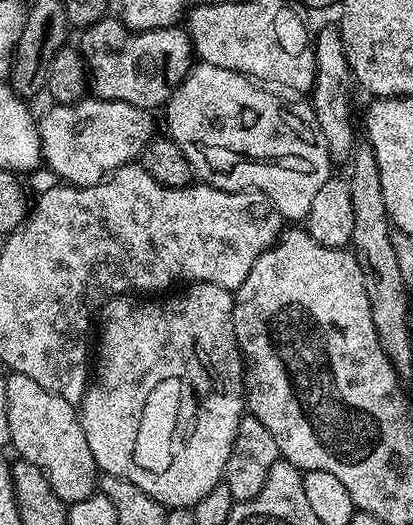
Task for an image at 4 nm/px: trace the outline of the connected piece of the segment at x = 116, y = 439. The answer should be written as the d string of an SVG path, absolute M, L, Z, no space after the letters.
M194 283L187 288L188 295L172 295L169 294L165 303L151 303L148 297L113 297L100 308L98 312L98 327L100 323L100 348L97 349L96 355L94 351L94 374L91 376L90 382L84 396L80 398L78 410L80 413L80 424L82 425L82 433L86 433L86 445L90 445L90 453L94 453L94 461L97 468L103 474L113 475L119 479L130 481L130 485L138 485L138 489L142 489L142 493L150 493L150 497L154 497L154 501L158 501L164 507L169 509L174 507L193 507L198 501L202 501L202 497L206 497L206 493L210 493L210 489L214 489L214 485L218 485L224 477L226 469L226 461L230 457L230 449L234 445L234 437L238 433L238 421L240 416L246 411L246 396L244 394L244 365L240 353L240 347L236 344L236 334L234 333L234 321L232 320L232 304L234 295L227 287L219 287L213 283Z

